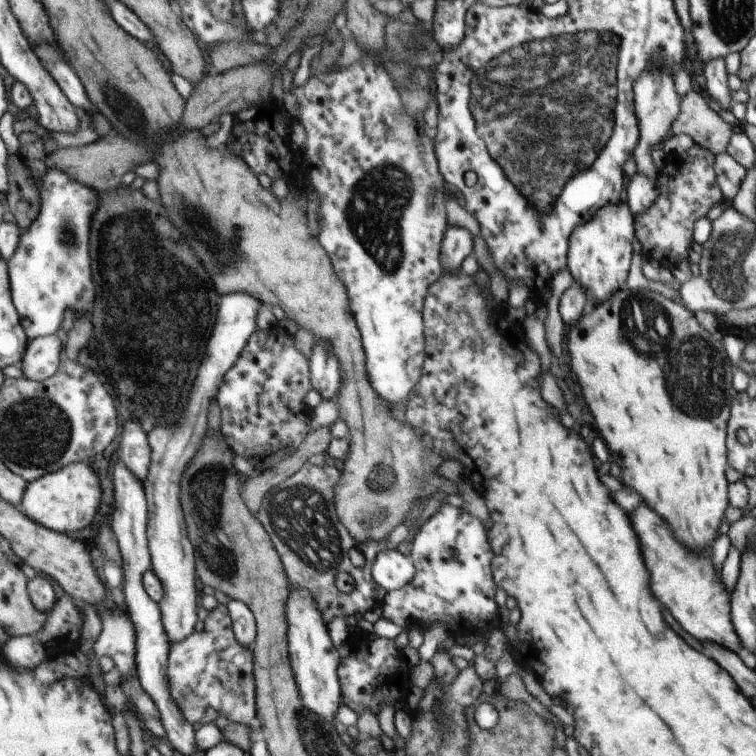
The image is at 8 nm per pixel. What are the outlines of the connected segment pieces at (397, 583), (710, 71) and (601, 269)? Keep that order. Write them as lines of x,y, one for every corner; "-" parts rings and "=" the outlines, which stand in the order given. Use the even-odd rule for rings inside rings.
396,549
384,550
371,564
371,578
383,590
404,589
414,580
415,563
=
715,58
707,61
703,67
703,78
705,78
705,92
709,98
715,100
722,109
730,110
735,103
731,100
729,88
727,87
726,70
723,58
=
625,202
602,206
590,221
573,230
570,252
567,253
567,270
594,304
601,304
619,291
626,282
627,268
633,240
633,211

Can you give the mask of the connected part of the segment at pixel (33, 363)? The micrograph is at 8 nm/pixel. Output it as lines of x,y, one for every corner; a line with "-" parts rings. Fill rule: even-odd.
57,334
30,339
21,368
27,379
46,381
58,373
61,361
61,340

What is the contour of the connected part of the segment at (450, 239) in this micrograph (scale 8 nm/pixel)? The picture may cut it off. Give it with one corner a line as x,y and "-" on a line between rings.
447,226
445,236
442,237
441,260
443,270
457,270
463,259
472,250
473,236
459,226

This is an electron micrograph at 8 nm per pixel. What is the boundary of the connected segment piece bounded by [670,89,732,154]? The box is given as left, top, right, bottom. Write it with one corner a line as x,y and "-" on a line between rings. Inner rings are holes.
689,89
679,103
679,116
671,122
670,135
687,134
692,138
692,142
699,146
707,147
707,150
714,151
715,154
722,153
731,138
732,124
724,120
705,103
699,93

